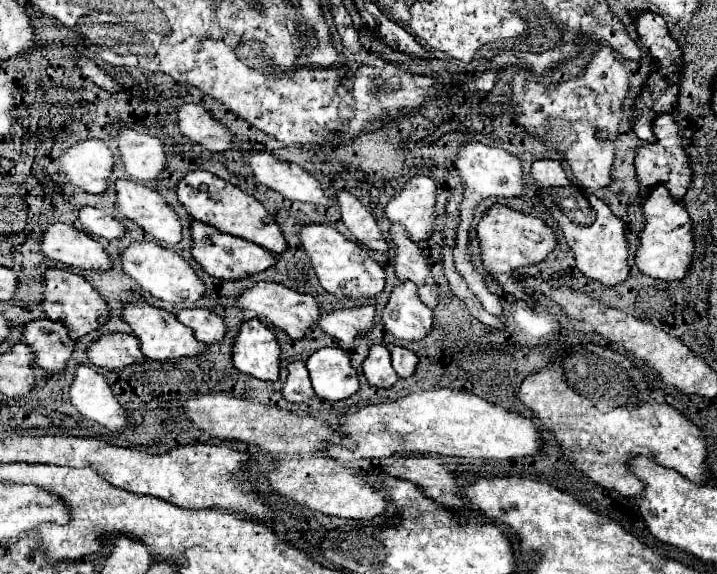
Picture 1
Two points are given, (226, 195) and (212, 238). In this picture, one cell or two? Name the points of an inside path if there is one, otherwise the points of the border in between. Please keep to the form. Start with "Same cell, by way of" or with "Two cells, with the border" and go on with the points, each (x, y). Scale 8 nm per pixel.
Two cells, with the border (194, 220), (209, 223), (222, 233), (229, 233), (230, 235), (247, 239), (266, 249)

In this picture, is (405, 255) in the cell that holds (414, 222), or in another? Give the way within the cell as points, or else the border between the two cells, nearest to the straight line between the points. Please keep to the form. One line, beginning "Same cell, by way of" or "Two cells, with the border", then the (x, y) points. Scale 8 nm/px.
Two cells, with the border (391, 223), (402, 224), (407, 229), (407, 232), (410, 233), (411, 238), (416, 243), (422, 245)

